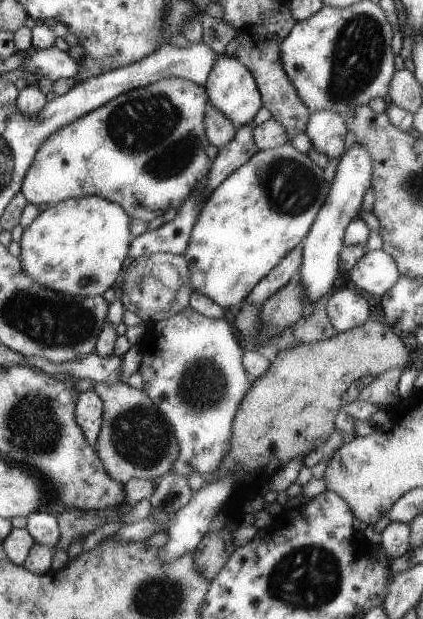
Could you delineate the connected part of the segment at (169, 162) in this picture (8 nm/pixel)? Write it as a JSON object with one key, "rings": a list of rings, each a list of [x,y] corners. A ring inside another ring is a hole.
{"rings":[[[179,77],[163,78],[111,98],[89,114],[63,126],[43,142],[25,175],[21,193],[36,207],[55,206],[69,198],[99,196],[119,204],[131,220],[148,223],[163,216],[168,209],[179,210],[191,188],[207,178],[213,164],[206,153],[210,142],[203,122],[207,99],[204,86]]]}

